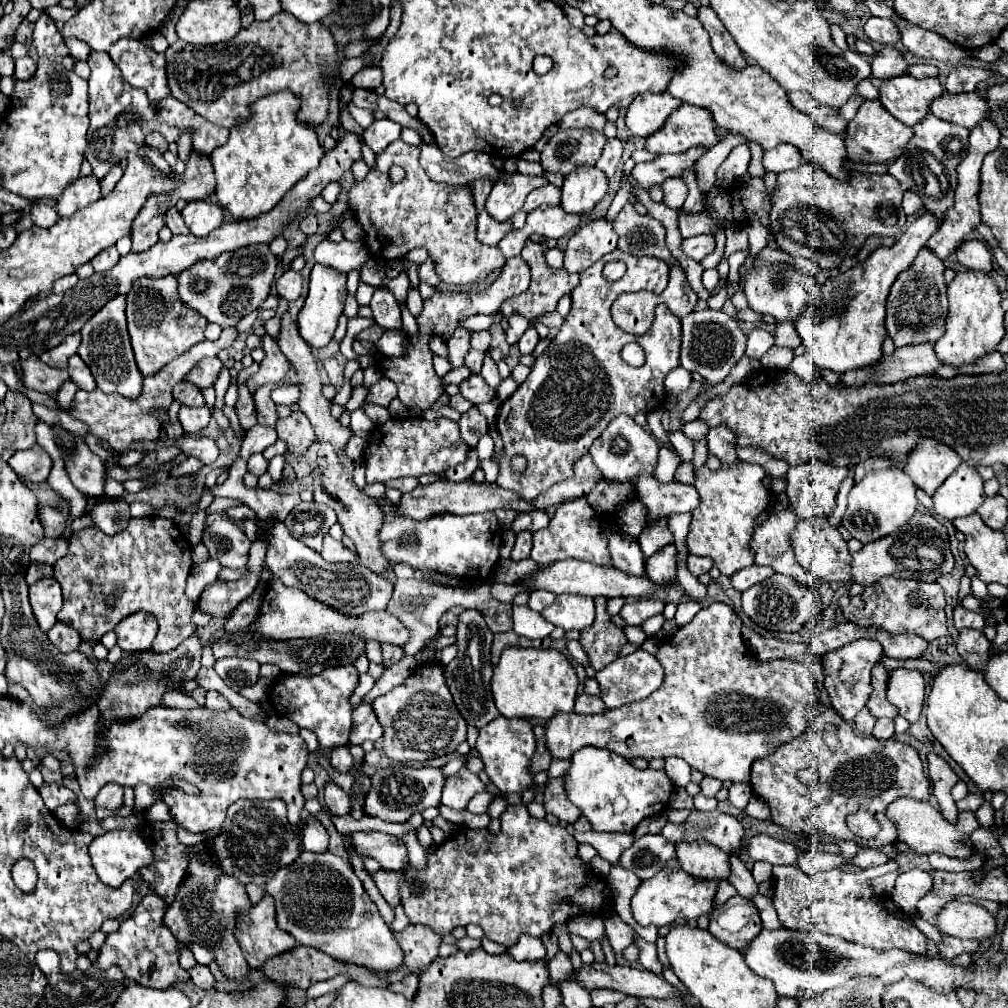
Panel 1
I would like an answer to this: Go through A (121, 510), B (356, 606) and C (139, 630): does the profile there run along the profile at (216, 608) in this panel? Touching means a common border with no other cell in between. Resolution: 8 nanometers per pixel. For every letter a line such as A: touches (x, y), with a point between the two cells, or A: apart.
A: apart
B: touches (266, 551)
C: apart

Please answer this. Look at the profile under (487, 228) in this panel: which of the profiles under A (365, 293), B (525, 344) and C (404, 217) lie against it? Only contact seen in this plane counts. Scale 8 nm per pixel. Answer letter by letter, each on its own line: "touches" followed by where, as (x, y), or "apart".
A: apart
B: apart
C: touches (476, 235)

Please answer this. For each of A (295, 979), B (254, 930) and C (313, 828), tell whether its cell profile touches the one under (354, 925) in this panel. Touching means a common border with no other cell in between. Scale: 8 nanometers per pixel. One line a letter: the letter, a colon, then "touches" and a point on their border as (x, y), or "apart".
A: touches (337, 959)
B: touches (278, 923)
C: touches (314, 851)

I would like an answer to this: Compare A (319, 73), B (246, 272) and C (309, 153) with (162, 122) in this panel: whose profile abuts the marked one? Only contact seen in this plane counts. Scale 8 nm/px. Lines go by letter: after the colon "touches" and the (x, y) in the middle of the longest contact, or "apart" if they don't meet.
A: touches (197, 112)
B: apart
C: touches (221, 144)

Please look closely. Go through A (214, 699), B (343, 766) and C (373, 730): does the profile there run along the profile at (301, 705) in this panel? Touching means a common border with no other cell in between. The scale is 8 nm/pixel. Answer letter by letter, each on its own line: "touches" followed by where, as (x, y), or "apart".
A: apart
B: touches (337, 746)
C: touches (351, 726)

